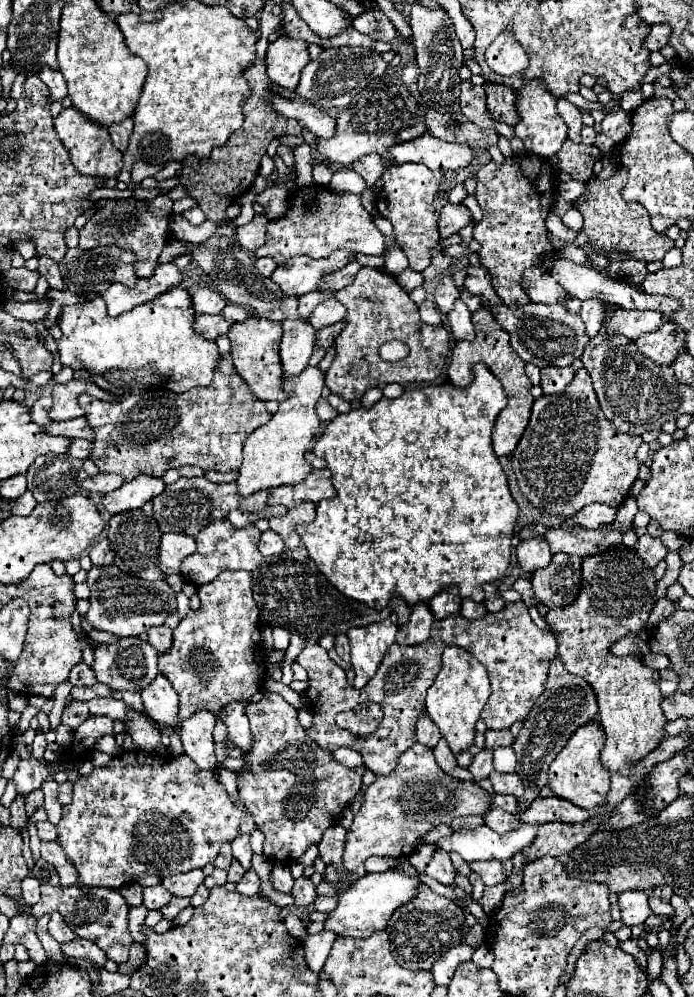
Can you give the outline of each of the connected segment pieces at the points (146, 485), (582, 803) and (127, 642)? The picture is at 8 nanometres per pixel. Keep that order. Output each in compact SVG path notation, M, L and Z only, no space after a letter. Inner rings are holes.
M139 475L133 481L119 487L117 491L111 491L111 493L103 495L101 503L103 503L107 513L115 515L115 513L123 513L123 511L143 507L147 501L161 495L163 491L165 491L165 483L163 483L161 477Z
M587 723L571 735L567 745L559 751L559 755L549 767L549 787L553 789L555 797L561 797L585 811L605 801L611 783L611 773L603 769L603 763L599 759L603 745L605 745L605 731L597 723Z
M125 637L119 643L103 645L103 647L95 649L93 671L97 675L97 681L109 685L111 689L117 689L117 691L143 691L159 675L157 657L159 657L159 653L155 653L155 649L147 641L141 641L139 637Z

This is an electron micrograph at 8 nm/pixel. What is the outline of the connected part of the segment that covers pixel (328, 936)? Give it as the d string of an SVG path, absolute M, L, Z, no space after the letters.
M323 931L323 933L317 933L317 935L309 935L305 939L305 943L303 943L305 961L315 973L319 973L323 969L323 963L325 963L327 955L329 955L329 949L331 949L335 937L337 935L331 933L331 931Z

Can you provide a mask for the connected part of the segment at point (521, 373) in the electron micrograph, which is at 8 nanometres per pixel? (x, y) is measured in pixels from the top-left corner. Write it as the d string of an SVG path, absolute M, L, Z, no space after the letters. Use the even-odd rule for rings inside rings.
M481 307L477 313L473 313L473 325L477 329L477 339L473 343L461 341L455 345L453 355L451 355L451 363L447 367L447 375L455 387L467 387L473 379L471 377L473 365L485 363L489 367L489 371L501 381L501 385L509 397L509 405L497 417L497 423L493 429L493 449L495 449L497 457L511 455L515 451L527 423L529 423L529 417L531 417L531 405L533 405L533 395L529 393L531 379L525 375L525 361L511 349L507 333L503 333L503 329L499 329L499 325L495 325L495 319L491 317L491 311L487 307Z

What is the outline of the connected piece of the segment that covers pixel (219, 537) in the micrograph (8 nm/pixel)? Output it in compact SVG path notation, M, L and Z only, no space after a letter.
M227 519L223 521L217 521L209 527L205 527L197 537L197 551L187 557L181 565L181 575L185 577L187 583L199 587L207 581L213 581L221 571L227 571L227 569L245 569L245 571L253 571L259 561L261 561L261 553L257 549L257 543L259 543L259 535L261 531L251 525L251 527L243 527L243 529L237 529L233 527Z

